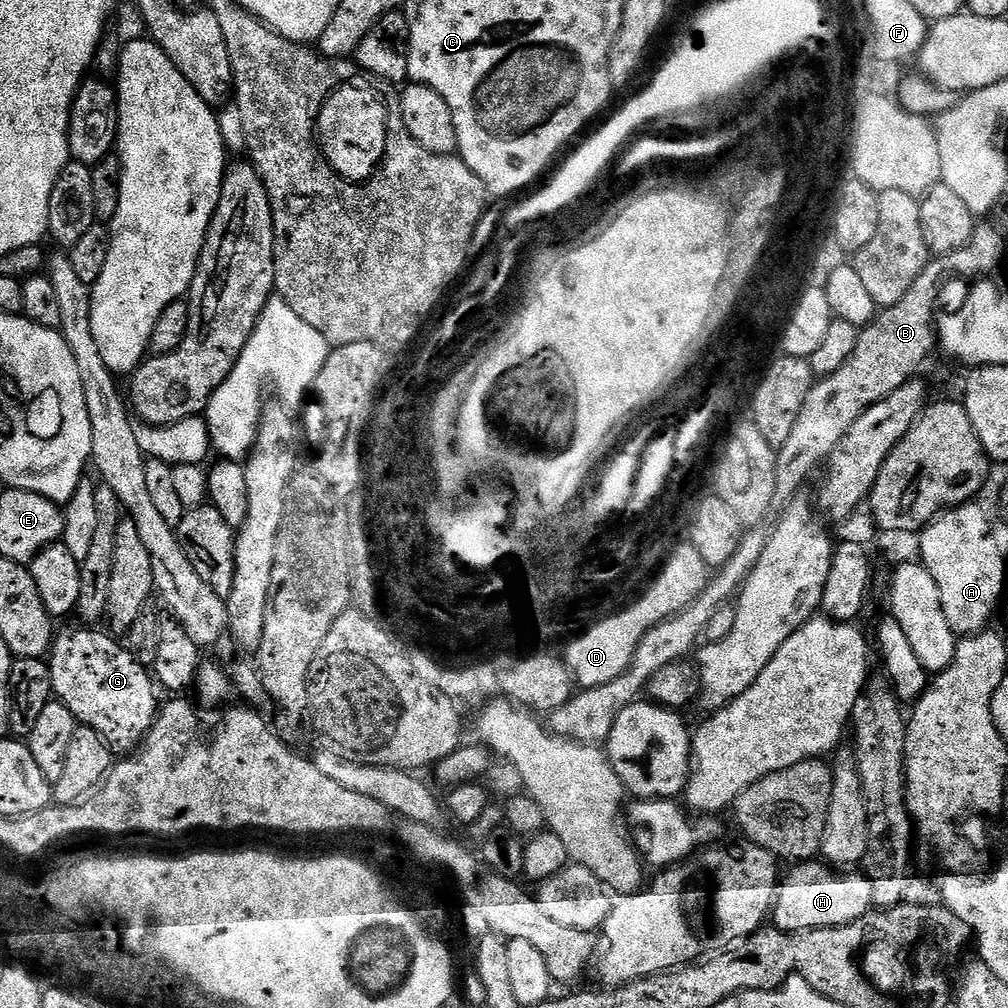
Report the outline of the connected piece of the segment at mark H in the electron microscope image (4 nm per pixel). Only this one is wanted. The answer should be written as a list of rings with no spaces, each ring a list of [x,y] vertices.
[[[797,863],[793,867],[796,869],[785,880],[783,877],[782,883],[777,887],[776,902],[772,906],[770,920],[778,930],[801,932],[815,928],[837,928],[860,920],[873,911],[872,884],[867,875],[856,870],[837,874],[827,863],[816,863]]]

